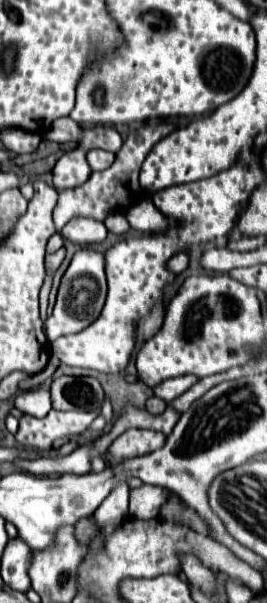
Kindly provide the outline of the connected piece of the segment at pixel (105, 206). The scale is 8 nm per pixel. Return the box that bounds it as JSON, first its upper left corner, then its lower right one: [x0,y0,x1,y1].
[53,122,173,232]

